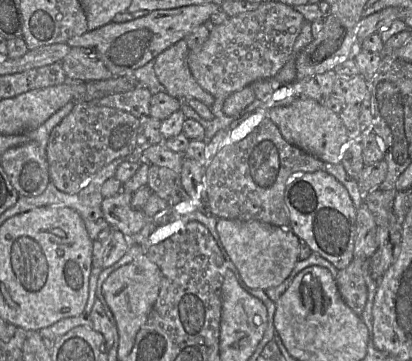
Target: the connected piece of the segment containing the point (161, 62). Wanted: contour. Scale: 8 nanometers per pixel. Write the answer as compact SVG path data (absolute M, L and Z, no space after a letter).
M179 40L154 59L156 76L165 92L180 103L198 100L211 108L214 97L194 79L188 66L188 55L186 40Z

